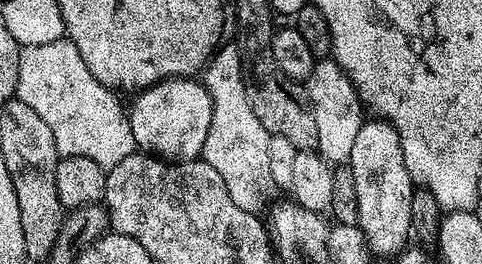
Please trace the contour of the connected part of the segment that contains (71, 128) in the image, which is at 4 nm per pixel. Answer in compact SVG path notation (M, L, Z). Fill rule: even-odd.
M66 37L54 40L53 43L39 44L35 47L25 46L20 53L17 100L26 103L32 111L46 122L54 137L57 154L60 157L83 155L98 163L105 171L118 163L136 149L136 140L130 131L129 119L125 106L122 107L119 97L113 90L106 88L91 74L78 47Z

